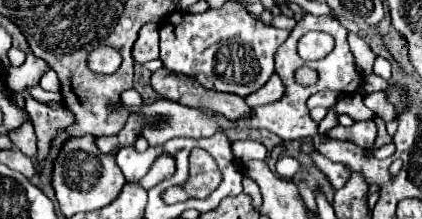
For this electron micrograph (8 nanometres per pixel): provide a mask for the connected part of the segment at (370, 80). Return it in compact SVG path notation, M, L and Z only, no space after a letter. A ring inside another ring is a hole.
M366 75L364 79L362 79L362 91L364 93L374 93L374 91L386 91L388 89L388 81L386 79L382 79L382 77L378 77L378 75Z

